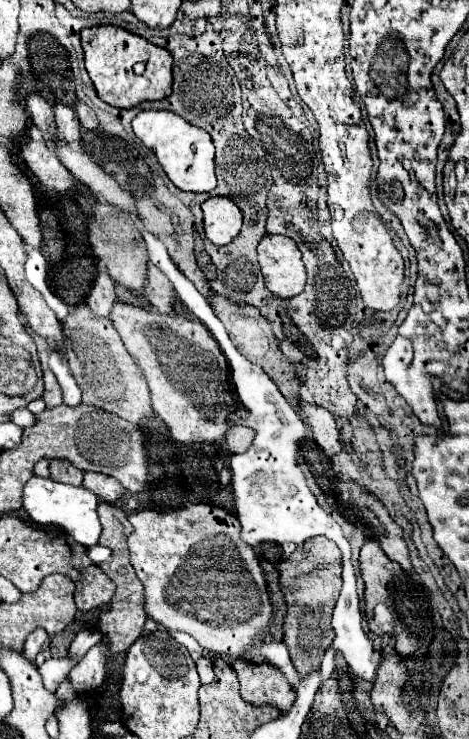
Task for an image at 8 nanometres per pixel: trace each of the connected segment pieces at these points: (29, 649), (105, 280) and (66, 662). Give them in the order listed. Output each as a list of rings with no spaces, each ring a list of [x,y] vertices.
[[[43,627],[31,631],[29,637],[27,637],[27,641],[25,641],[25,645],[23,645],[23,655],[25,655],[27,659],[35,661],[35,655],[41,651],[41,647],[43,647],[43,643],[45,643],[47,637],[49,637],[49,635],[47,635],[47,631],[45,631]]]
[[[101,267],[97,271],[95,281],[93,281],[93,289],[91,289],[91,295],[89,295],[87,303],[89,303],[93,313],[107,317],[111,313],[111,307],[113,307],[115,301],[117,301],[117,297],[115,297],[115,289],[113,289],[113,279]]]
[[[63,657],[63,659],[47,659],[41,667],[39,667],[39,673],[43,677],[43,685],[47,687],[47,691],[55,691],[59,687],[61,681],[67,679],[69,671],[73,669],[73,663],[69,657]]]

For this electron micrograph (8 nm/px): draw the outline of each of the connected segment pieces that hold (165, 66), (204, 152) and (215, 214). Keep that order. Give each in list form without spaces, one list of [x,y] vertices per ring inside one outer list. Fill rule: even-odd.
[[[101,25],[81,31],[81,45],[85,53],[85,69],[95,85],[97,95],[111,107],[131,109],[143,101],[165,99],[171,95],[171,53],[163,47],[157,47],[143,37],[137,37],[121,27]],[[143,61],[145,73],[137,75],[133,65]]]
[[[141,111],[133,119],[133,133],[155,153],[159,165],[177,189],[189,193],[209,193],[215,189],[215,147],[207,131],[187,123],[171,111]]]
[[[211,197],[203,205],[203,229],[213,245],[231,243],[243,225],[241,209],[229,197]]]

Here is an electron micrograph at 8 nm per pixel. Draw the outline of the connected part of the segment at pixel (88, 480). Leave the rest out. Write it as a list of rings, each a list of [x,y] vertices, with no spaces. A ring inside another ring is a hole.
[[[91,471],[85,473],[83,487],[93,491],[105,503],[115,503],[123,493],[123,487],[121,483],[117,483],[117,479],[109,475],[101,475],[101,473],[91,473]]]

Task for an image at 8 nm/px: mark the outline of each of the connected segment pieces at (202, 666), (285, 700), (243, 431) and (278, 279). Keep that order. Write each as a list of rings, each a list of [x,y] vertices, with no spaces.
[[[199,657],[197,659],[197,671],[201,677],[201,683],[211,683],[215,673],[213,673],[213,661],[209,657]]]
[[[239,659],[233,663],[239,677],[241,697],[247,703],[263,705],[271,703],[281,711],[287,711],[295,701],[295,691],[287,677],[269,661]]]
[[[243,425],[231,427],[225,437],[225,449],[229,453],[243,453],[251,445],[253,437],[255,437],[255,433],[249,431],[249,427],[243,427]]]
[[[265,235],[257,245],[257,255],[265,285],[273,295],[291,299],[303,291],[307,275],[293,239],[285,235]]]

